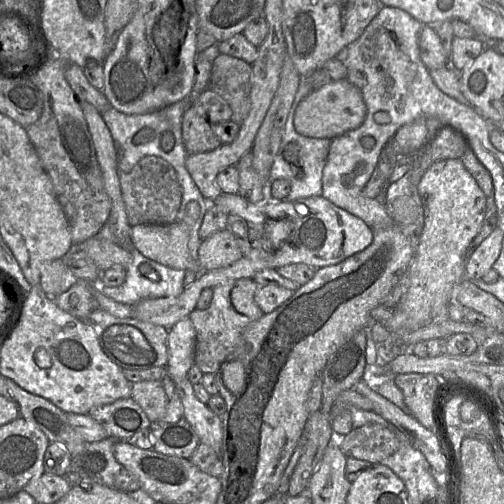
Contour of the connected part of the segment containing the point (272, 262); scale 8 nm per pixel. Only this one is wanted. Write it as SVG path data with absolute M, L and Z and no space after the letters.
M221 194L217 198L215 198L210 203L215 204L218 206L221 210L223 210L227 215L237 215L242 218L244 218L249 226L249 229L253 229L256 231L256 240L260 240L263 244L264 248L272 253L272 256L270 259L265 259L269 262L269 268L278 269L281 266L285 266L288 264L295 264L295 263L303 263L307 264L310 267L314 268L315 270L321 267L325 266L331 266L340 263L341 261L345 260L346 258L363 251L366 249L373 241L373 230L370 228L363 220L356 217L355 215L349 213L348 211L336 206L329 200L327 200L323 196L313 196L308 198L302 198L297 199L294 201L290 200L276 200L276 199L266 199L264 202L257 202L257 203L251 203L247 199L245 199L240 194Z

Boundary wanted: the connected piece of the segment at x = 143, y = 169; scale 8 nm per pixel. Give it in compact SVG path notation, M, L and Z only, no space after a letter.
M145 156L130 172L120 172L119 179L130 226L167 225L178 220L182 186L175 169L168 162L157 156Z

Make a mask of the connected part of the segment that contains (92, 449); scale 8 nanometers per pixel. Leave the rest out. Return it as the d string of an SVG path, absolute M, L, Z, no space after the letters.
M107 436L98 442L86 443L83 450L76 456L71 457L70 466L63 476L70 487L89 489L94 485L106 486L129 495L141 495L141 487L138 478L114 457L113 448L118 440Z

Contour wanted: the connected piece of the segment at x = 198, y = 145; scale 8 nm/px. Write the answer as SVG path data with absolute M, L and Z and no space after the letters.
M195 105L185 111L182 118L182 138L189 154L209 152L222 144L212 126L197 111Z

